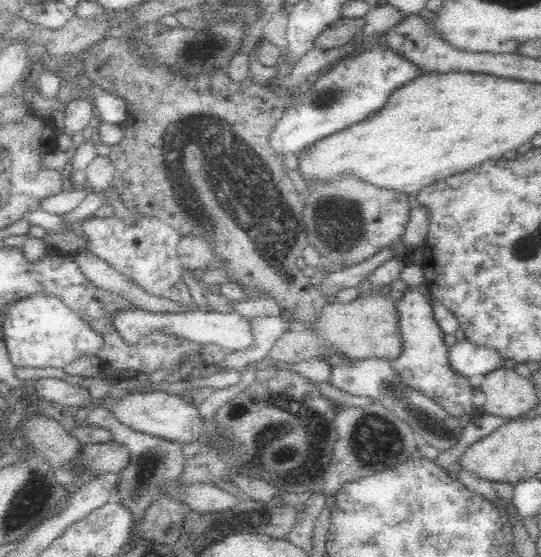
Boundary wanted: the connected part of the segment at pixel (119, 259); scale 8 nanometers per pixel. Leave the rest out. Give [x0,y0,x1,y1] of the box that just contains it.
[82,215,183,297]

